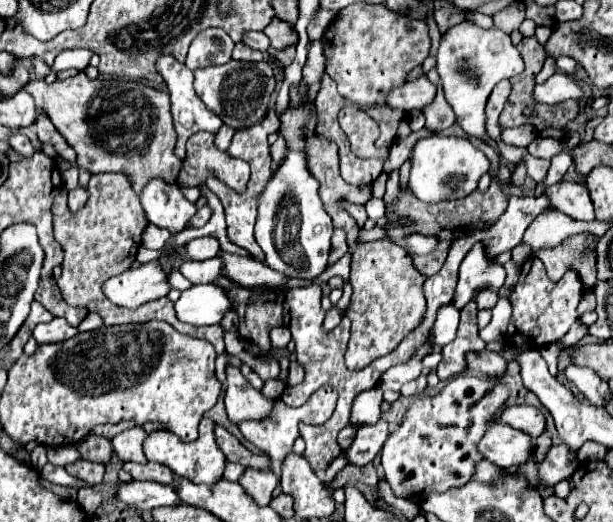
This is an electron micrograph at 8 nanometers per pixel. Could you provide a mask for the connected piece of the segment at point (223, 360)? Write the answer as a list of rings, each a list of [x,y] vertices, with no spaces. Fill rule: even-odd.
[[[227,352],[217,355],[215,361],[215,373],[217,379],[221,382],[222,385],[224,385],[225,369],[228,365],[232,365],[236,368],[240,368],[243,365],[243,363],[242,361],[240,361],[240,359],[234,357],[233,355],[230,355]]]

